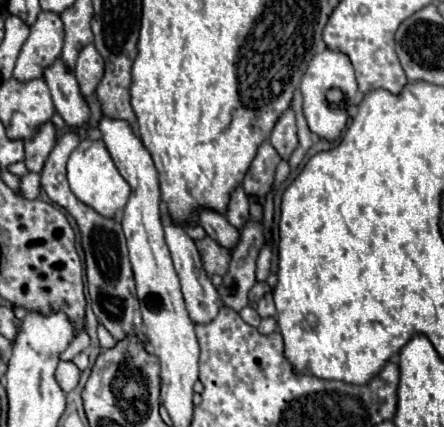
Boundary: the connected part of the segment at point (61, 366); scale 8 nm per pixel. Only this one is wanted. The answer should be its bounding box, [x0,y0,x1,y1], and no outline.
[56,362,80,392]

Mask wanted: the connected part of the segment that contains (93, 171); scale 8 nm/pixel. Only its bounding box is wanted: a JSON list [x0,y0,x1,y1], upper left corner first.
[68,138,130,218]

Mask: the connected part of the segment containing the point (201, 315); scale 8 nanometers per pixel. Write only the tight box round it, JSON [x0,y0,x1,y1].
[162,214,222,324]

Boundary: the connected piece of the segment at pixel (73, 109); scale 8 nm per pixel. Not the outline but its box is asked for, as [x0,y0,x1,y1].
[44,58,90,130]

